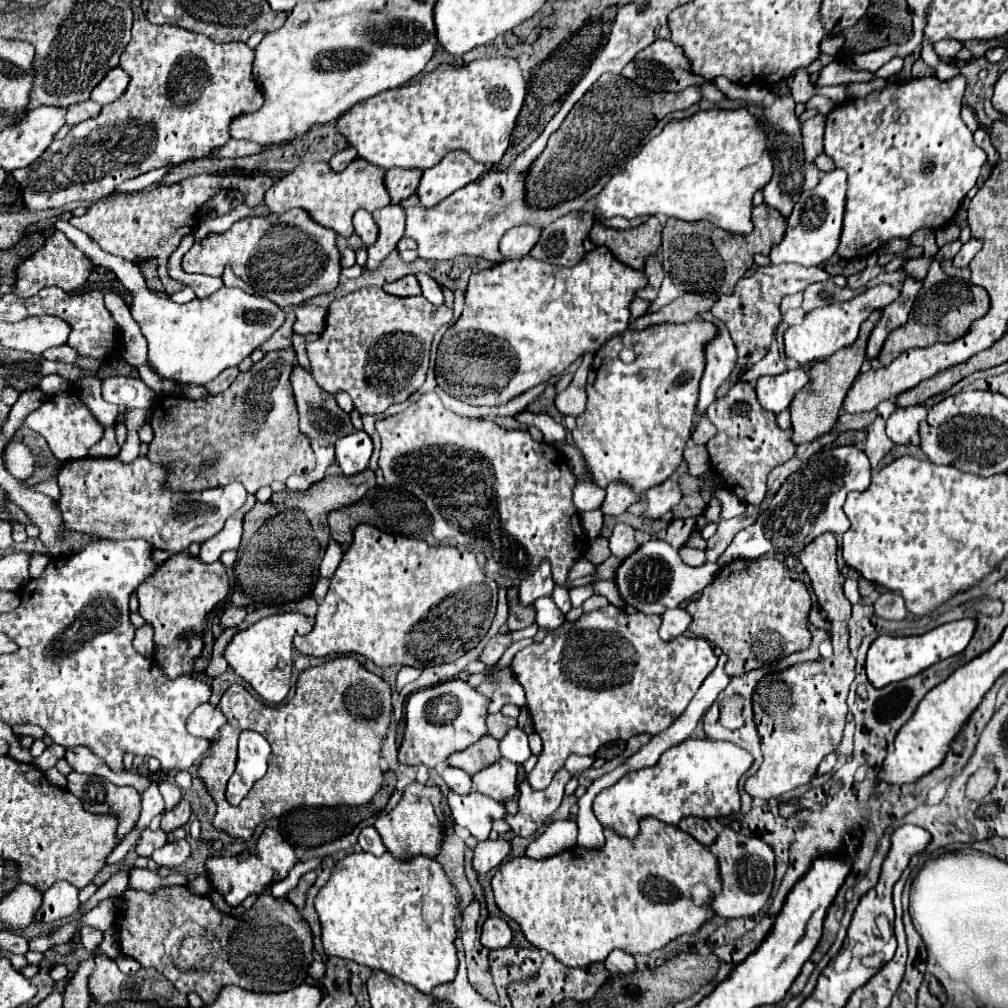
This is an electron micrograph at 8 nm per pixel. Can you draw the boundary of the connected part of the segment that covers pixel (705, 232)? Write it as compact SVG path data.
M768 205L754 207L752 221L754 231L750 235L730 237L730 233L716 229L706 221L688 223L680 219L668 219L668 225L662 231L662 251L660 251L664 271L670 275L670 279L674 279L676 285L680 285L688 293L710 295L712 299L732 293L738 279L742 279L744 273L752 267L754 255L756 253L770 255L770 247L782 241L786 229L786 219Z

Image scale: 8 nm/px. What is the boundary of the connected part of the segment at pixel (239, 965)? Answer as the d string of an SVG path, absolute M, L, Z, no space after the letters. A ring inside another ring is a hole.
M162 887L162 889L156 889L152 893L146 893L146 891L134 891L134 889L126 889L122 893L122 903L118 907L118 917L116 917L116 931L118 931L118 949L122 955L126 957L132 957L136 959L144 969L156 969L160 971L168 981L174 983L174 987L182 993L192 993L196 991L202 1001L206 1005L212 1005L220 993L220 989L224 985L238 985L242 989L250 989L250 991L260 991L260 993L274 993L274 991L288 991L300 983L304 983L306 975L308 975L308 965L312 963L312 931L308 927L308 923L304 921L304 917L300 915L298 909L294 909L294 905L288 901L288 899L276 899L272 895L260 895L258 901L252 905L252 909L248 909L244 915L226 915L222 913L220 909L214 907L214 903L206 897L206 895L196 895L192 893L188 887Z

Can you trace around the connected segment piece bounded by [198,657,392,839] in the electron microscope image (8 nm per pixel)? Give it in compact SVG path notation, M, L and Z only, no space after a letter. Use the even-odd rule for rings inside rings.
M336 657L318 667L302 671L298 677L294 697L284 705L266 705L256 697L252 697L242 685L230 685L224 691L218 707L226 715L226 725L220 727L216 739L212 741L208 755L200 763L198 775L218 807L214 827L218 831L226 831L230 837L250 839L260 823L276 819L298 807L366 805L384 783L384 775L380 769L380 747L382 741L386 739L386 731L392 717L392 693L390 685L384 679L366 671L354 657ZM246 729L264 735L272 747L272 755L268 759L268 771L262 777L262 781L258 781L252 787L252 791L244 797L244 801L234 807L226 801L224 791L230 775L234 773L238 735Z

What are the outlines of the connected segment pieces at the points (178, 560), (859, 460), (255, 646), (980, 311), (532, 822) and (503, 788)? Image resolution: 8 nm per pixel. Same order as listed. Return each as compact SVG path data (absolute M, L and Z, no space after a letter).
M176 553L166 563L158 567L154 575L150 575L138 587L140 615L154 627L154 659L162 663L162 671L176 679L180 675L192 675L192 667L196 657L200 657L204 641L204 625L206 617L214 611L218 603L222 603L228 595L228 575L220 561L206 565L198 557L190 557L188 553Z
M856 445L832 447L812 455L800 471L788 477L788 481L774 495L768 509L760 513L758 521L732 539L728 549L718 557L718 567L724 567L736 559L758 559L766 553L798 555L806 543L814 541L826 531L842 535L846 529L850 529L850 521L842 511L846 495L850 491L866 491L868 487L870 461Z
M282 613L264 617L248 629L234 635L230 645L224 651L224 659L228 665L252 685L252 689L268 703L282 703L290 691L290 675L292 675L292 637L306 635L312 631L312 619L302 613Z
M936 259L930 261L930 269L928 275L924 277L924 285L920 289L920 293L916 295L914 307L910 311L910 317L906 321L904 327L898 327L896 331L892 331L878 355L878 361L882 365L890 365L902 351L912 349L912 347L928 347L934 343L950 343L960 339L962 335L966 335L966 329L970 329L972 321L976 321L978 317L986 315L990 309L990 297L988 293L970 283L964 281L962 277L950 277L940 269L940 263Z
M560 769L550 787L542 791L534 791L528 781L520 783L518 791L518 813L508 815L506 821L510 823L512 831L520 837L532 837L538 827L552 817L552 813L560 807L564 797L564 785L570 781L570 773L566 769Z
M500 759L498 763L478 771L472 781L478 793L490 795L498 801L508 801L516 795L516 765L506 759Z

